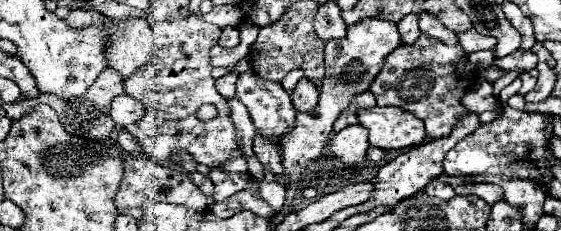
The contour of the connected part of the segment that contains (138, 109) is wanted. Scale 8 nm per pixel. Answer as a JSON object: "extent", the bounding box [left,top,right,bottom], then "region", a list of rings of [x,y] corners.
{"extent":[111,94,143,126],"region":[[[121,94],[111,102],[111,118],[117,126],[133,124],[143,118],[143,104],[139,104],[135,98],[127,94]]]}

